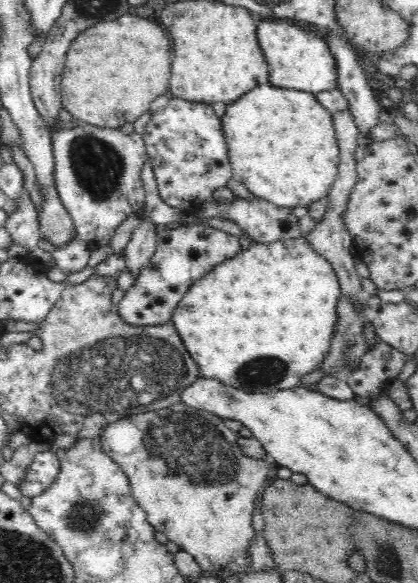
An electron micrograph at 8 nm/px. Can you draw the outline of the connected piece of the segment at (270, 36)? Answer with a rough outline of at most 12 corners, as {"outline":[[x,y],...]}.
{"outline":[[258,19],[270,85],[310,93],[336,86],[324,37]]}

